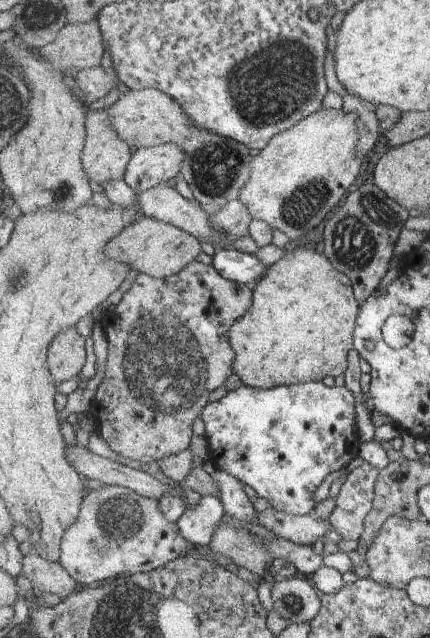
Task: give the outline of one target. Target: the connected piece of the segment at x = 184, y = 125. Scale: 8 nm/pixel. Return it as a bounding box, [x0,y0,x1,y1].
[108,87,255,206]

